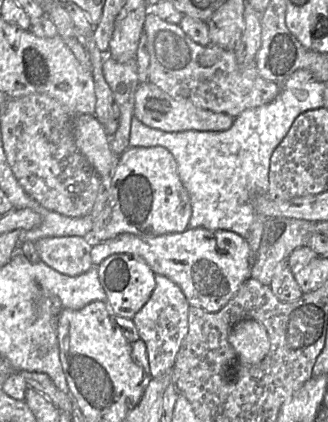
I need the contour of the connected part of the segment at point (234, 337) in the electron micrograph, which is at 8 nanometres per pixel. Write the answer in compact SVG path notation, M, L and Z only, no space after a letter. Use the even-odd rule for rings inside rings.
M252 319L236 323L229 333L228 340L240 361L248 365L259 364L270 349L265 327Z

